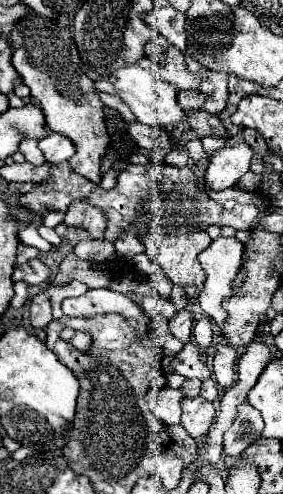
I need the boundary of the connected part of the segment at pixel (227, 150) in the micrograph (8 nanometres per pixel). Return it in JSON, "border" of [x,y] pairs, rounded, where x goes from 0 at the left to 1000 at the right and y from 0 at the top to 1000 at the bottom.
{"border":[[[876,291],[792,296],[749,312],[721,364],[749,385],[820,381],[883,344],[883,324],[890,300]]]}

